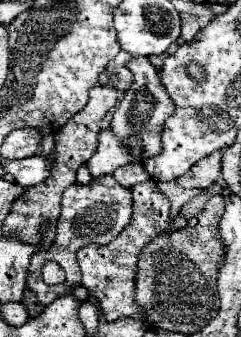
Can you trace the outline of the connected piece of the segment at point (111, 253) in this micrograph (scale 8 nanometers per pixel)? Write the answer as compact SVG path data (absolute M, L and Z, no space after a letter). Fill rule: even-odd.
M148 179L146 183L138 183L130 187L132 191L132 219L124 227L124 231L108 245L86 245L78 251L78 265L82 271L82 285L100 301L100 309L108 321L116 321L120 317L146 319L142 307L134 301L134 279L136 279L136 261L140 249L150 243L156 235L172 231L170 221L170 203L156 189L156 183Z

